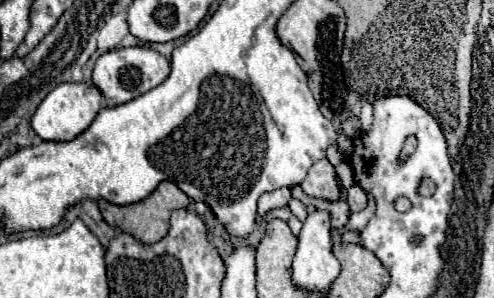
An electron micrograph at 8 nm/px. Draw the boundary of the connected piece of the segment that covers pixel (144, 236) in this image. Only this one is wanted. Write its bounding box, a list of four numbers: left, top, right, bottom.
[99,182,191,244]

